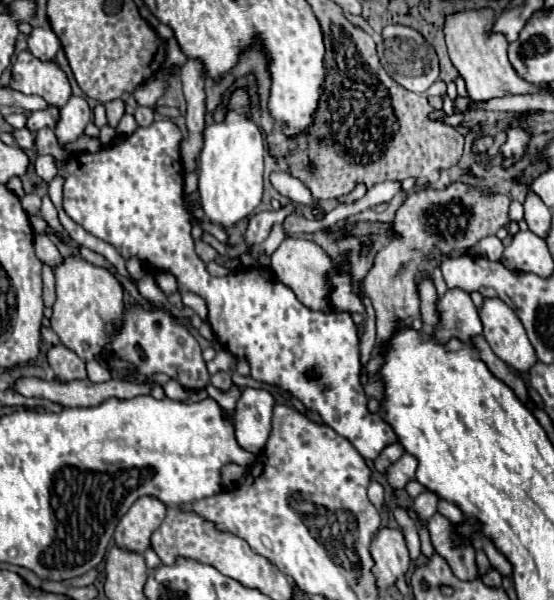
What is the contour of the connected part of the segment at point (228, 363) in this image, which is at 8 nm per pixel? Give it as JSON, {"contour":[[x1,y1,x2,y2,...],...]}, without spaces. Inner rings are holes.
{"contour":[[221,349,221,351,215,355,215,359,207,363,207,370,211,375,217,373,217,371,231,371,231,369,235,367,235,363,237,363,237,361,233,359,233,355,231,355,229,351]]}

